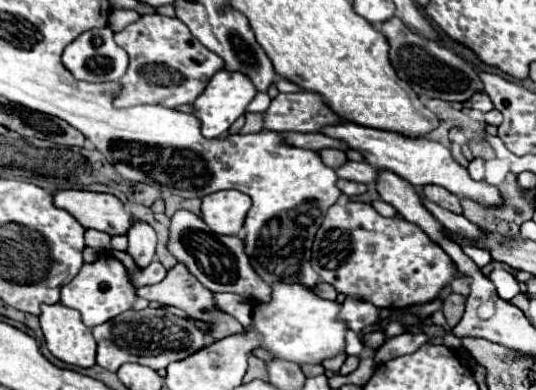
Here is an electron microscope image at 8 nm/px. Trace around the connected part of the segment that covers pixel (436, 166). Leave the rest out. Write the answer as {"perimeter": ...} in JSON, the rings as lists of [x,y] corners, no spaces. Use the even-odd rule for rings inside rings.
{"perimeter":[[[341,123],[341,125],[335,125],[335,127],[325,127],[323,129],[325,135],[329,137],[335,137],[335,139],[341,139],[345,141],[351,149],[357,149],[363,153],[365,161],[371,163],[373,167],[379,167],[379,169],[387,169],[387,171],[393,171],[395,175],[407,179],[409,183],[413,183],[415,187],[423,187],[423,185],[439,185],[439,187],[445,187],[447,191],[459,195],[459,197],[465,197],[465,199],[471,199],[483,207],[501,207],[505,201],[503,201],[503,195],[499,193],[499,189],[491,183],[487,183],[485,179],[483,181],[475,181],[471,179],[471,175],[467,175],[467,169],[461,167],[451,151],[441,145],[441,143],[435,143],[435,141],[429,141],[425,137],[409,137],[409,135],[403,135],[403,133],[395,133],[395,131],[383,131],[383,129],[371,129],[371,127],[363,127],[363,125],[355,125],[355,123]]]}

